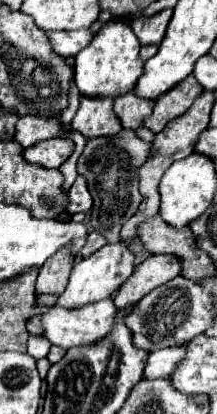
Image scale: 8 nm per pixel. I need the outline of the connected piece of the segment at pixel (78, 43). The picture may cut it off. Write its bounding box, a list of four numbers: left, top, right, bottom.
[47,29,95,57]

